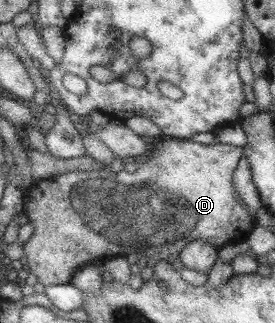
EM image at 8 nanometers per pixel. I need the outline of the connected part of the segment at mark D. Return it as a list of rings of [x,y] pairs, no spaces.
[[[162,137],[162,139],[150,139],[150,151],[142,158],[139,158],[139,165],[136,171],[120,171],[112,173],[106,170],[100,171],[68,171],[61,175],[50,177],[49,179],[41,178],[35,181],[24,191],[24,201],[22,201],[22,209],[26,215],[27,221],[34,226],[32,236],[28,241],[22,243],[24,257],[26,258],[29,267],[29,273],[36,276],[36,281],[43,286],[50,284],[60,285],[68,284],[74,271],[79,270],[82,266],[87,265],[87,261],[104,261],[110,256],[126,256],[130,253],[142,253],[146,260],[145,266],[141,269],[141,277],[146,280],[150,279],[154,272],[152,267],[156,261],[167,261],[172,263],[178,259],[178,254],[182,252],[184,245],[202,239],[205,243],[213,246],[216,249],[224,246],[236,245],[241,241],[247,241],[247,238],[255,226],[255,217],[251,211],[247,209],[238,197],[238,192],[234,188],[232,175],[234,169],[238,166],[239,160],[242,157],[243,147],[234,147],[234,145],[223,145],[216,142],[213,145],[201,145],[191,140],[180,140],[176,138]]]

